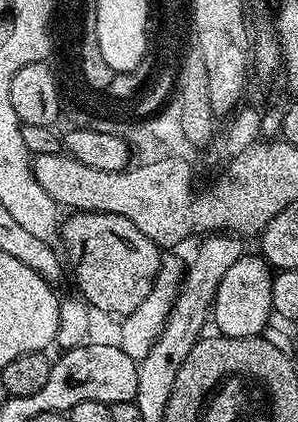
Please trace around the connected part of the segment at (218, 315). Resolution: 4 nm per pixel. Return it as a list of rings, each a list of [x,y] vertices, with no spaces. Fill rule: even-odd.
[[[245,255],[226,271],[218,283],[216,298],[212,300],[211,320],[226,337],[258,337],[273,320],[272,279],[274,273],[267,261],[259,255]]]

